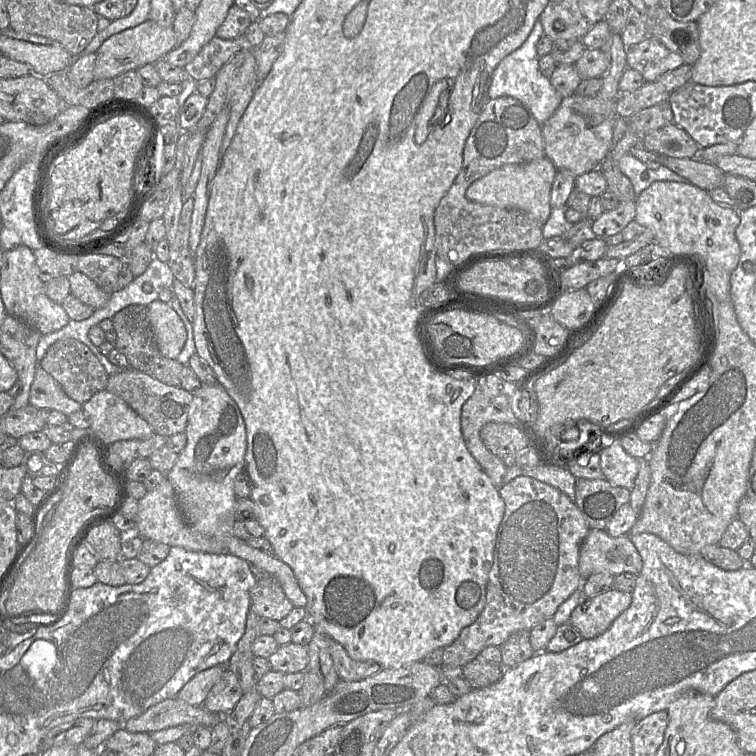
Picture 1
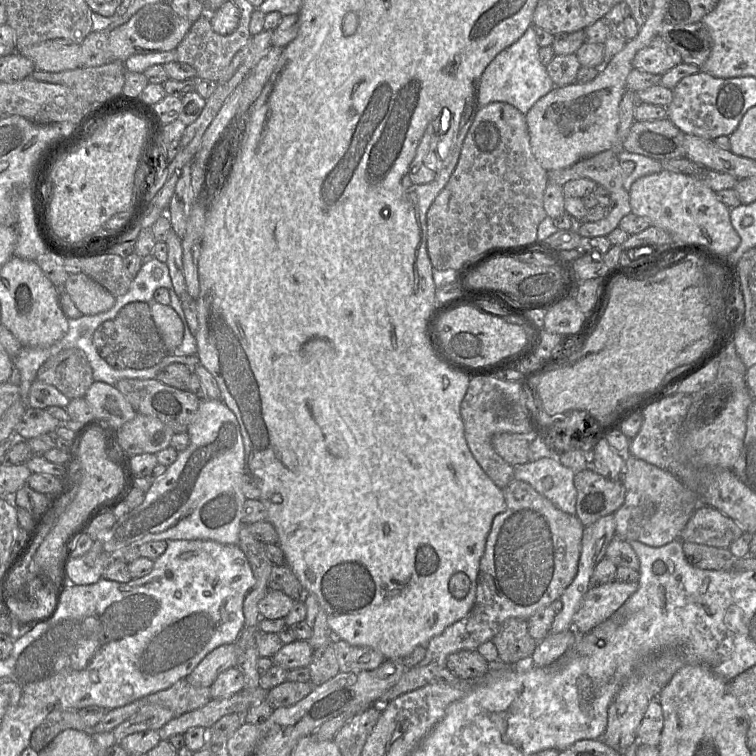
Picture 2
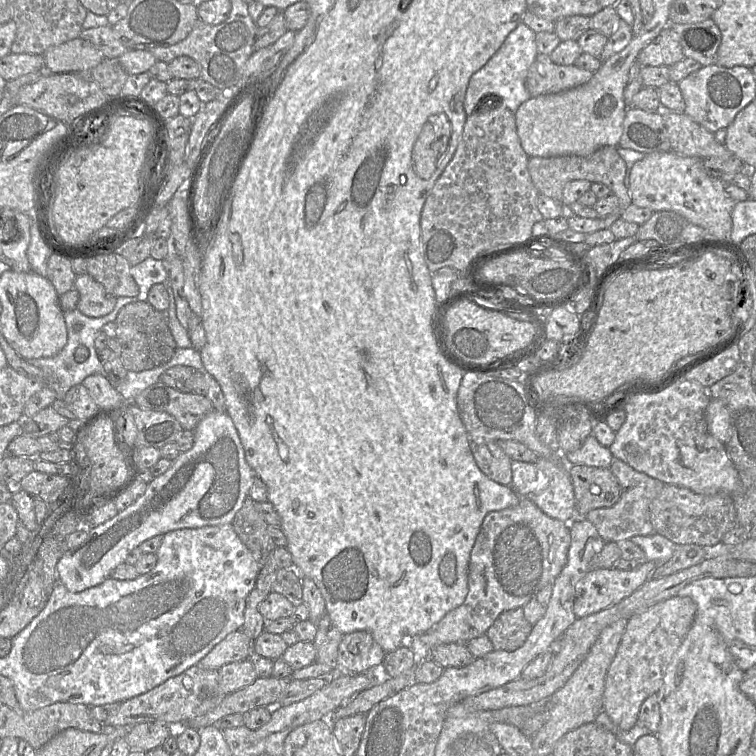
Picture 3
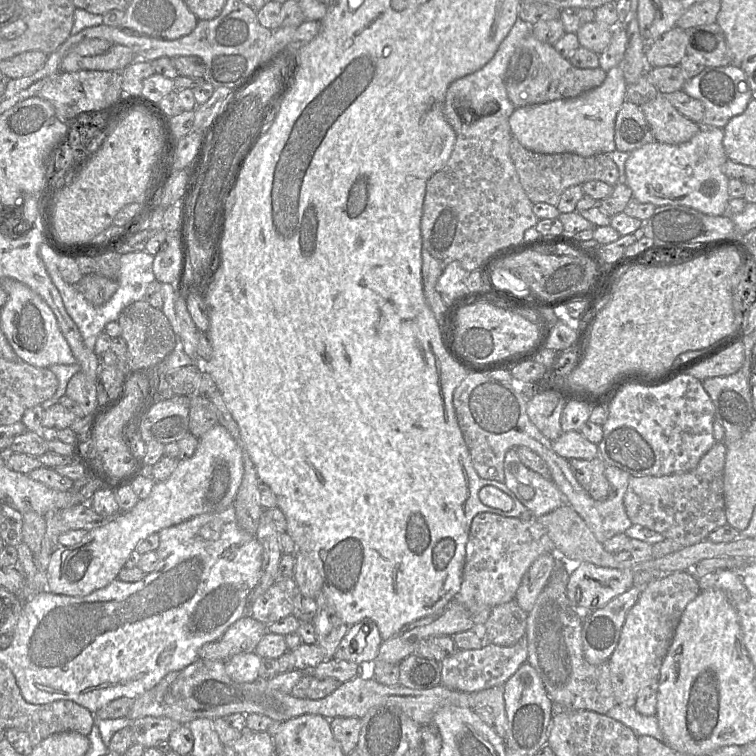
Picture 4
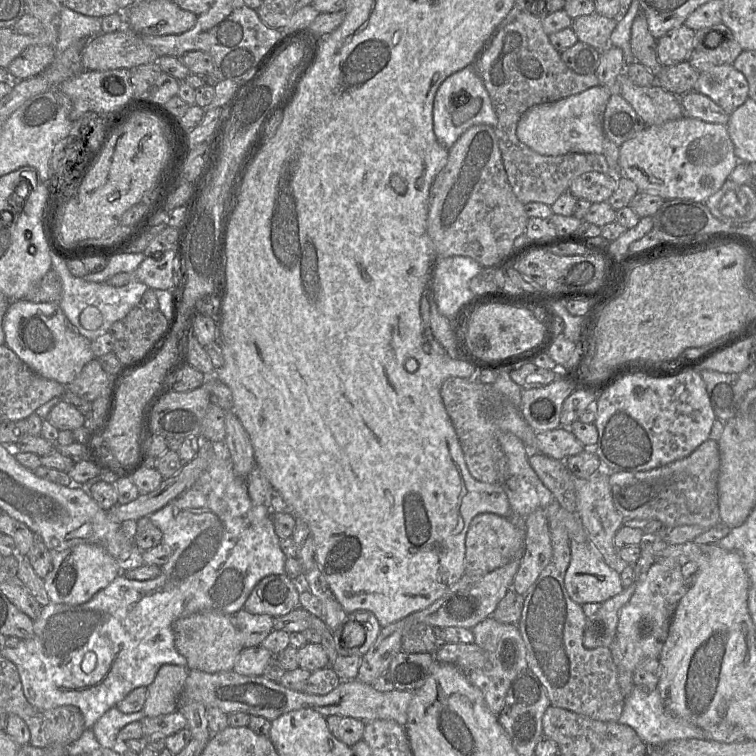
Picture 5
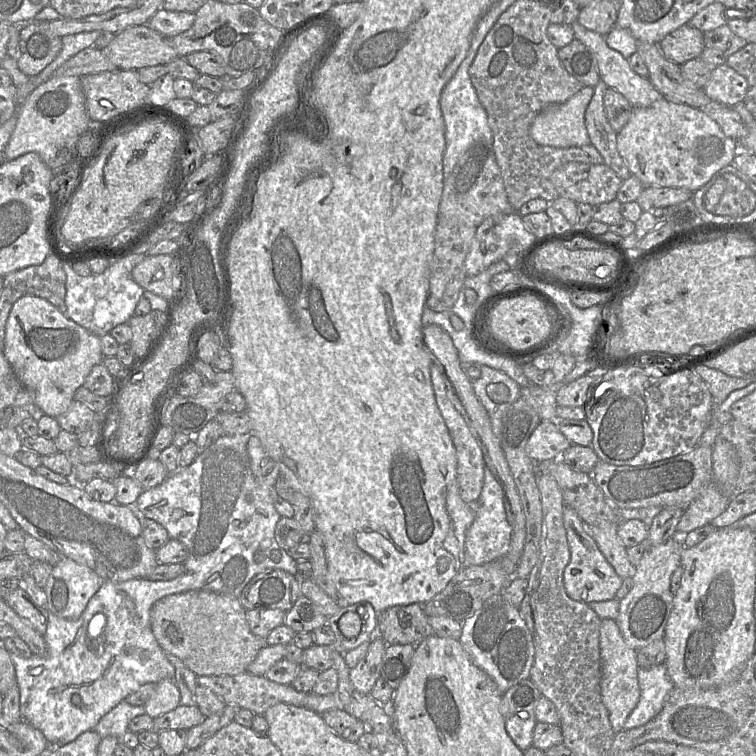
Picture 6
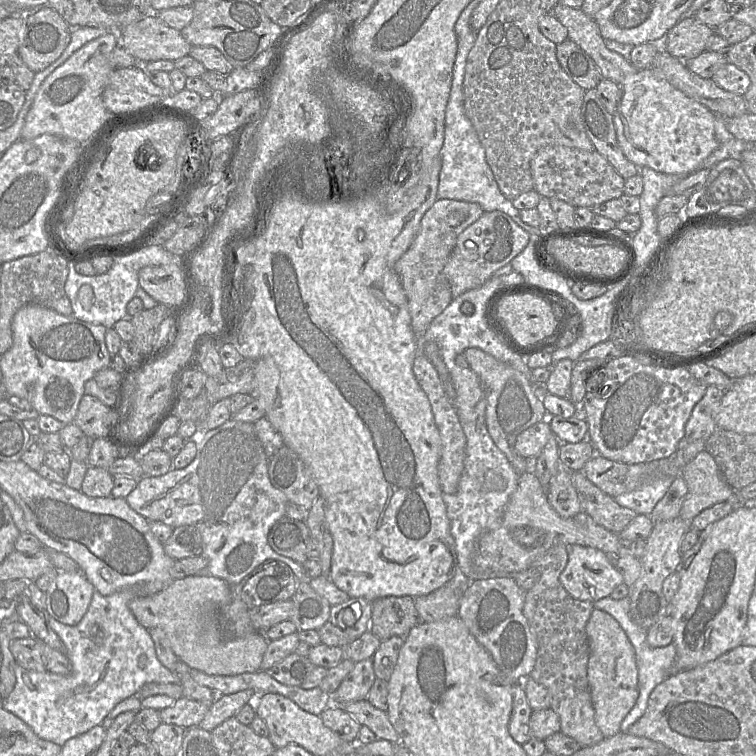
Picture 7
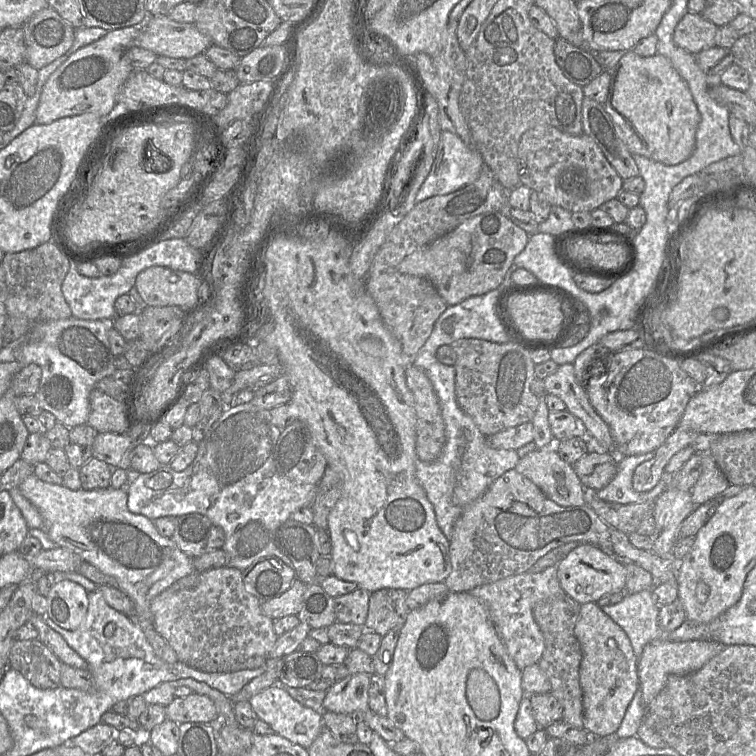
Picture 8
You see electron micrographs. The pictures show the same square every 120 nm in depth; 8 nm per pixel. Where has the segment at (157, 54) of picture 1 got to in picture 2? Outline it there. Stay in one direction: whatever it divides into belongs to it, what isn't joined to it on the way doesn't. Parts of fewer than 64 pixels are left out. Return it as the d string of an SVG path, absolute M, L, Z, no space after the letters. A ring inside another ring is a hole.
M169 2L148 4L139 9L123 25L109 33L109 46L113 60L124 62L134 54L175 50L187 34L192 23L174 12Z

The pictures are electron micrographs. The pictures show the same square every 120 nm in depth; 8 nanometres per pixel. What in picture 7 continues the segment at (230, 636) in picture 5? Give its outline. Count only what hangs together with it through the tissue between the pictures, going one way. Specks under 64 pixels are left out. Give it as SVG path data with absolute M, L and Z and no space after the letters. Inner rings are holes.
M193 575L172 580L155 594L135 597L129 602L129 608L146 629L161 629L172 651L190 668L214 676L257 672L269 642L263 632L226 639L218 628L218 620L205 622L199 619L204 609L227 605L230 600L231 587L224 580L210 575Z

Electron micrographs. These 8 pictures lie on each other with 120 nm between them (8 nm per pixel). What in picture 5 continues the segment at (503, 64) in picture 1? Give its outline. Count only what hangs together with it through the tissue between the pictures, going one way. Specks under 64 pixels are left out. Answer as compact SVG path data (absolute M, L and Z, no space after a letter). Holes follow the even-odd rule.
M472 63L462 70L448 76L438 88L433 105L433 128L438 141L447 149L451 148L458 138L470 127L478 124L486 124L493 128L497 126L498 118L493 108L490 96L481 77L477 73L476 63ZM470 98L480 98L482 106L479 112L462 125L453 123L455 108L465 105Z

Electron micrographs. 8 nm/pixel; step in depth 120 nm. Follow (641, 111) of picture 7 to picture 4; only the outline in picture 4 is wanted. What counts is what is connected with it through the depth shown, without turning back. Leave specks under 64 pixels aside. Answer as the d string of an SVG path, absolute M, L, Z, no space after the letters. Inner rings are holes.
M701 126L701 130L687 142L666 144L653 141L633 150L625 163L626 184L632 190L632 197L657 207L683 205L708 215L724 215L730 195L729 178L723 172L728 159L723 138L723 128Z

